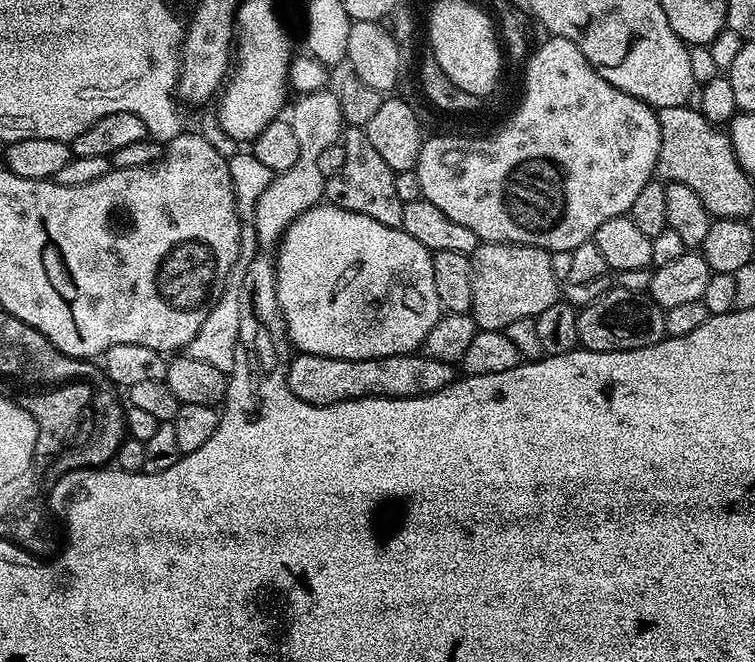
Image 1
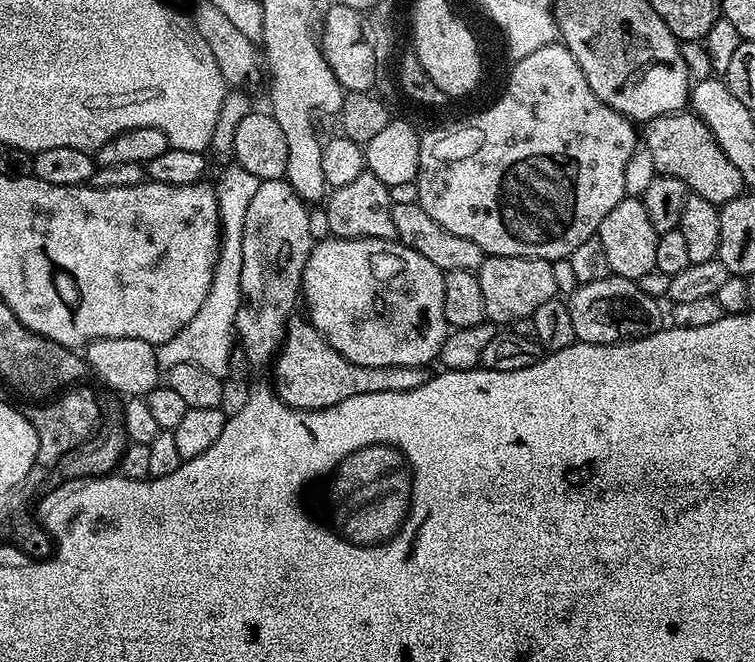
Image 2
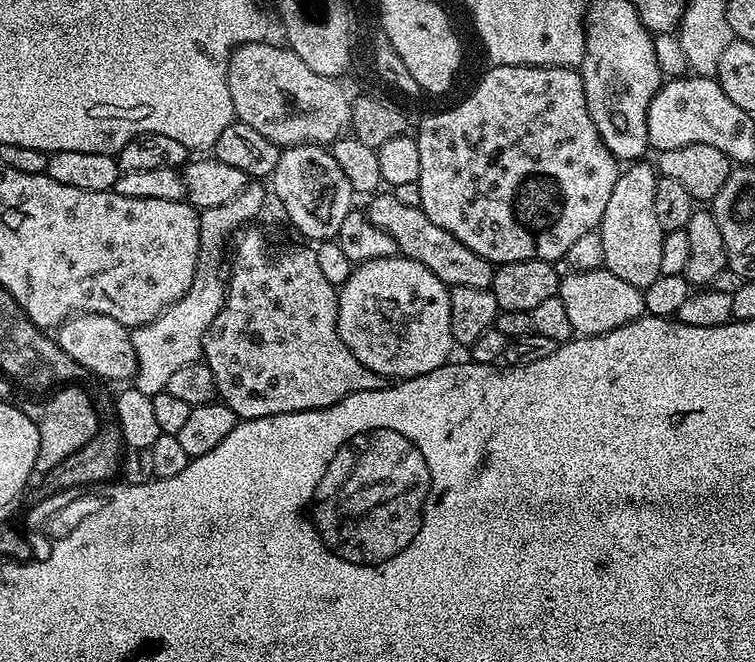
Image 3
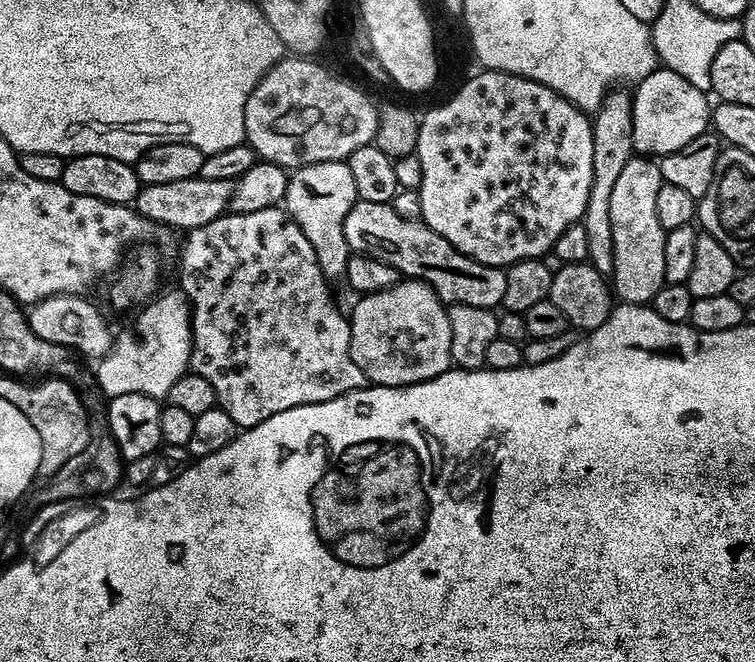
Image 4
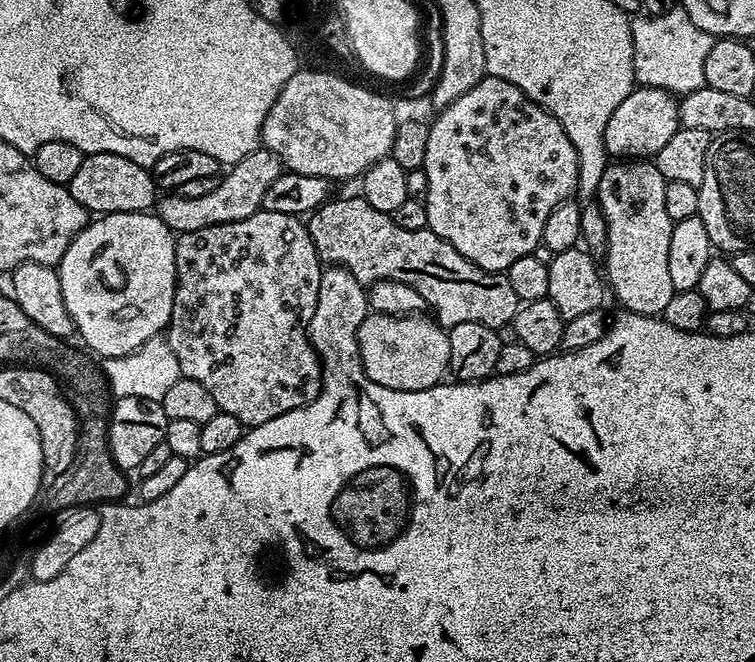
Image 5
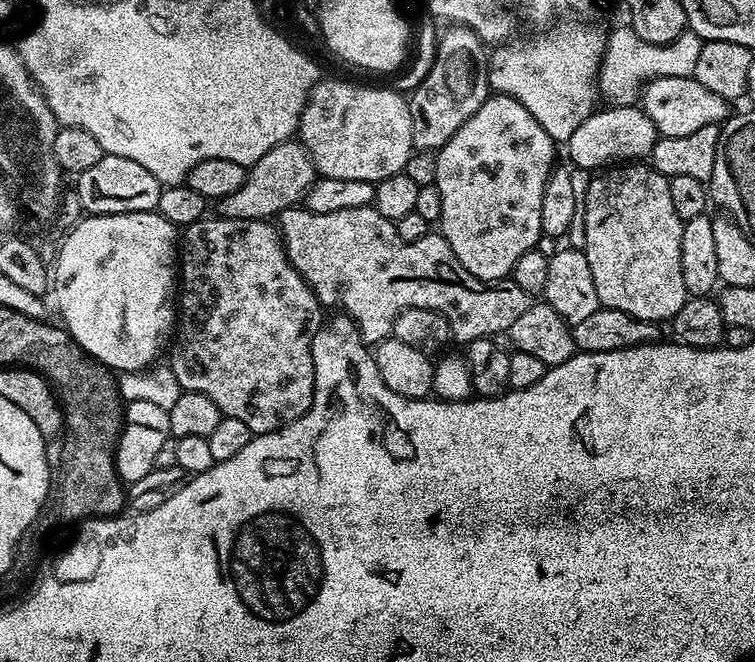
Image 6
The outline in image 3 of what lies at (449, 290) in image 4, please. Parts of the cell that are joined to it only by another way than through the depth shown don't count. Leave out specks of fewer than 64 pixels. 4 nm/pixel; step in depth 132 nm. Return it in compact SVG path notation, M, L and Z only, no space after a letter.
M380 190L371 197L366 207L366 219L378 230L386 230L394 242L400 247L399 255L408 256L414 262L426 266L430 274L434 274L443 284L452 288L458 286L474 286L475 288L491 288L494 266L482 254L474 254L470 246L458 242L454 234L442 230L435 222L430 222L420 207L406 206L396 196L395 191Z

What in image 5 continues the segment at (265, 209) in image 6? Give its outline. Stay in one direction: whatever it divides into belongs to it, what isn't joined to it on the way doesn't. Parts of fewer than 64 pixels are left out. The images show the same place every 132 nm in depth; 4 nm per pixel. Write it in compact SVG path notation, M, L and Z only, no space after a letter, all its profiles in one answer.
M259 146L236 164L231 165L220 176L218 186L210 194L199 198L186 198L179 194L164 194L159 197L155 205L155 215L171 232L193 232L206 230L206 226L218 226L226 222L242 222L242 218L250 218L250 214L261 211L266 190L274 186L274 178L278 178L282 171L279 158L269 148Z

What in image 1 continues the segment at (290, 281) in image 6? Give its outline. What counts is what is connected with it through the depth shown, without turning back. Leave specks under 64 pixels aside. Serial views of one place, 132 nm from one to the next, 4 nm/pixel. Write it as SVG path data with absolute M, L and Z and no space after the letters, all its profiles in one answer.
M302 352L288 361L288 385L302 402L321 408L347 400L365 400L367 396L385 396L387 400L429 396L452 383L452 372L453 365L423 354L387 356L377 360L343 360Z

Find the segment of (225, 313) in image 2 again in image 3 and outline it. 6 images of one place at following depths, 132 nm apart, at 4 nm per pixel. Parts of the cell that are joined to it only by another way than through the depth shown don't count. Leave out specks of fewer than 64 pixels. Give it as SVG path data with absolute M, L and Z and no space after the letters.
M200 220L200 249L190 290L186 290L181 300L171 304L161 316L151 320L149 324L131 329L136 355L134 387L142 390L142 394L152 397L165 391L174 370L187 364L195 364L201 359L206 330L210 330L210 324L214 322L214 318L218 318L218 310L222 310L224 305L226 249L235 231L232 220Z

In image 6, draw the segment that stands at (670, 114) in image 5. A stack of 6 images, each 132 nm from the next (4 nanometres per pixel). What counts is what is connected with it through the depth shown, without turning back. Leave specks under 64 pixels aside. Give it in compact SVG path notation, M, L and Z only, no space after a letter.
M637 105L599 109L578 126L566 148L574 165L581 171L594 172L609 166L642 160L651 155L659 140L659 132L649 116Z

